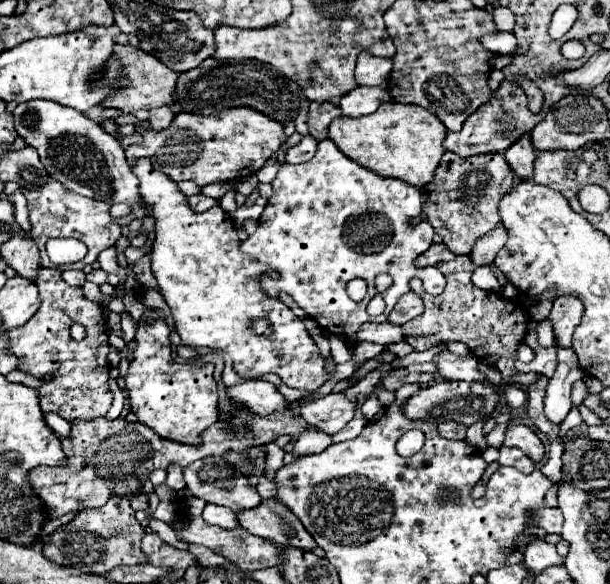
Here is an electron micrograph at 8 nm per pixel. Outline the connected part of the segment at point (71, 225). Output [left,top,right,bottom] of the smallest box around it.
[26,179,122,271]

